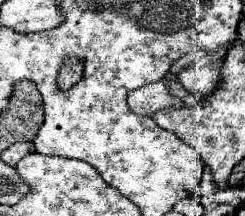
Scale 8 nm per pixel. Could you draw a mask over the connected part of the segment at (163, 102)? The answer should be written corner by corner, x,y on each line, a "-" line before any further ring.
161,79
157,83
149,83
149,85
143,85
135,91
129,91
127,105
131,107
133,113
151,117
153,113
167,109
171,105
183,105
183,101
173,97
165,87
165,79

